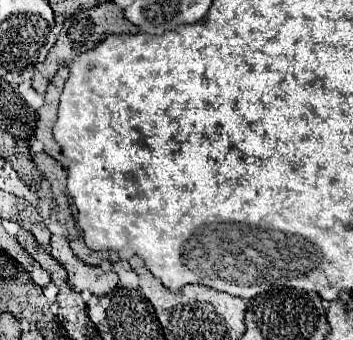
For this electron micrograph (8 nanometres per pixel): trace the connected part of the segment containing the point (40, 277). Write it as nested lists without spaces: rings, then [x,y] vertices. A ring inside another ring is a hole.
[[[29,259],[29,263],[31,263],[31,261],[35,263],[35,267],[31,267],[31,269],[27,267],[27,271],[31,273],[31,279],[33,279],[35,283],[43,283],[43,285],[49,285],[49,273],[47,273],[47,271],[43,271],[43,269],[41,269],[41,265],[39,265],[35,259]]]

